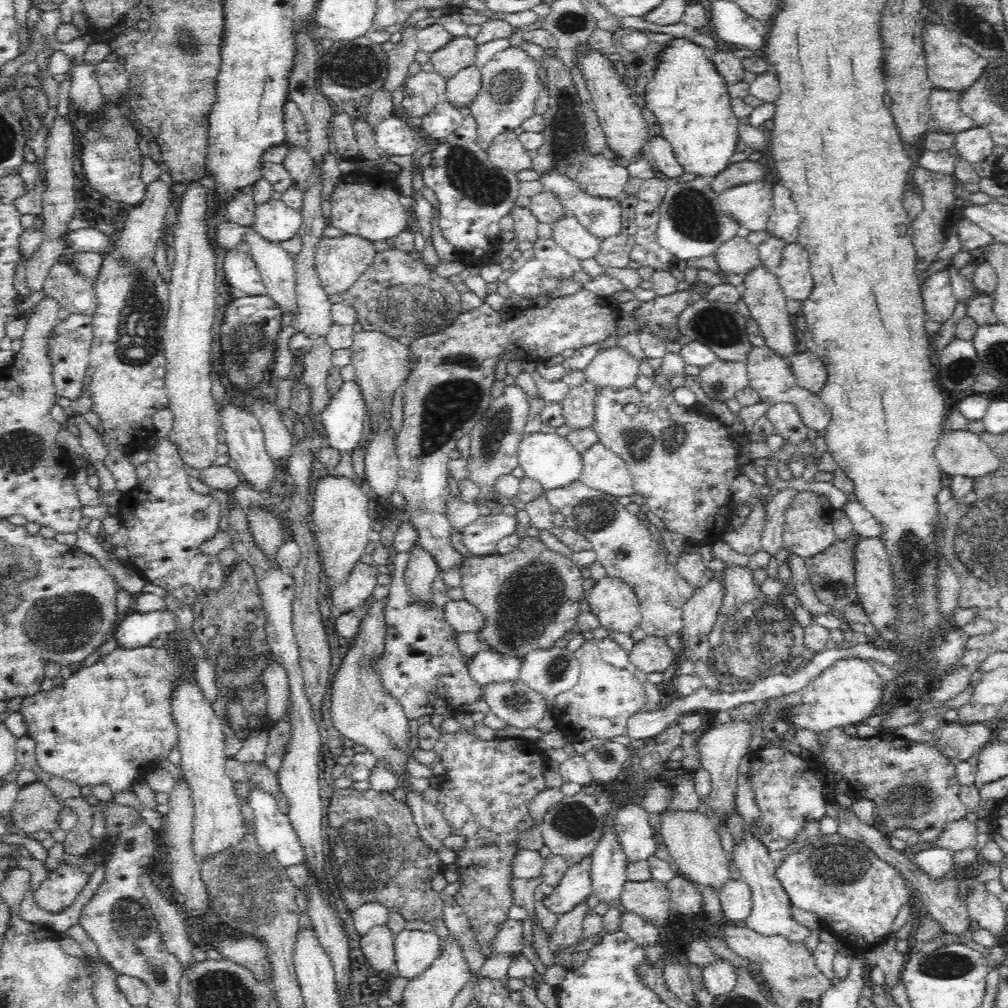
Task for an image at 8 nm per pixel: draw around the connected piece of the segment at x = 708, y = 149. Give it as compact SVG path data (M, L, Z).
M672 39L662 51L655 70L646 86L644 97L647 108L658 119L657 124L662 129L661 136L671 145L682 171L705 179L712 179L723 173L730 166L728 160L735 153L740 120L733 114L731 97L724 85L723 77L718 74L714 63L710 62L705 48L686 39Z

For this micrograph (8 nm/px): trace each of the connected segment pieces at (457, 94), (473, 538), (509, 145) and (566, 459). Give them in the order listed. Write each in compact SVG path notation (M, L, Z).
M475 64L447 80L447 101L458 109L470 107L481 90L482 74Z
M507 514L480 515L461 532L461 542L472 557L495 555L497 544L515 533L517 523L515 516Z
M514 132L496 136L487 154L491 164L503 170L517 173L524 169L532 169L534 155L523 148L519 136Z
M536 433L525 435L519 442L517 448L519 466L524 471L526 477L536 480L547 491L555 488L568 486L579 480L583 460L582 453L574 448L567 437L562 437L556 433Z

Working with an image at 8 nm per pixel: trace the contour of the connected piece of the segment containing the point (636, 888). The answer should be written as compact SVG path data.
M659 880L642 882L626 881L623 886L621 904L626 912L650 921L654 926L665 926L670 916L671 896L667 883Z

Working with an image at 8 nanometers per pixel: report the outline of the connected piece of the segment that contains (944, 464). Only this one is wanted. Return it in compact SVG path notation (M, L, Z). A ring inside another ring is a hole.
M967 428L941 433L934 458L942 474L971 479L993 473L1001 463L990 445L979 434Z

